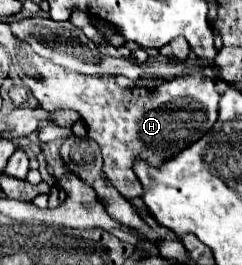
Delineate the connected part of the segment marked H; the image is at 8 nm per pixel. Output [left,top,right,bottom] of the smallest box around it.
[21,54,221,198]

